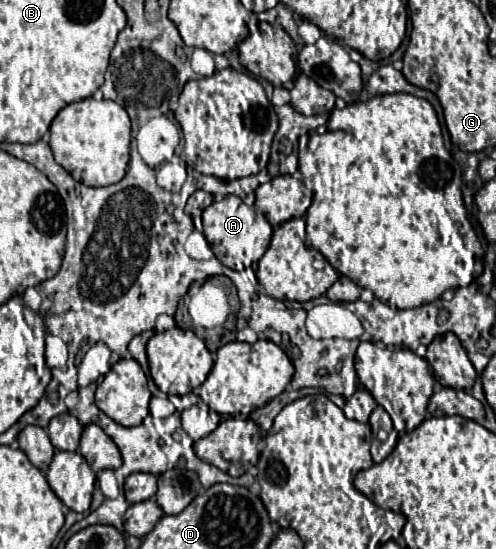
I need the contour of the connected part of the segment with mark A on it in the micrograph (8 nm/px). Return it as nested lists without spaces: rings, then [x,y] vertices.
[[[226,196],[220,202],[212,202],[204,210],[202,222],[204,222],[204,236],[212,252],[224,266],[232,270],[244,270],[254,262],[258,262],[272,238],[272,226],[262,216],[262,212],[256,212],[253,206],[247,206],[238,196]]]

